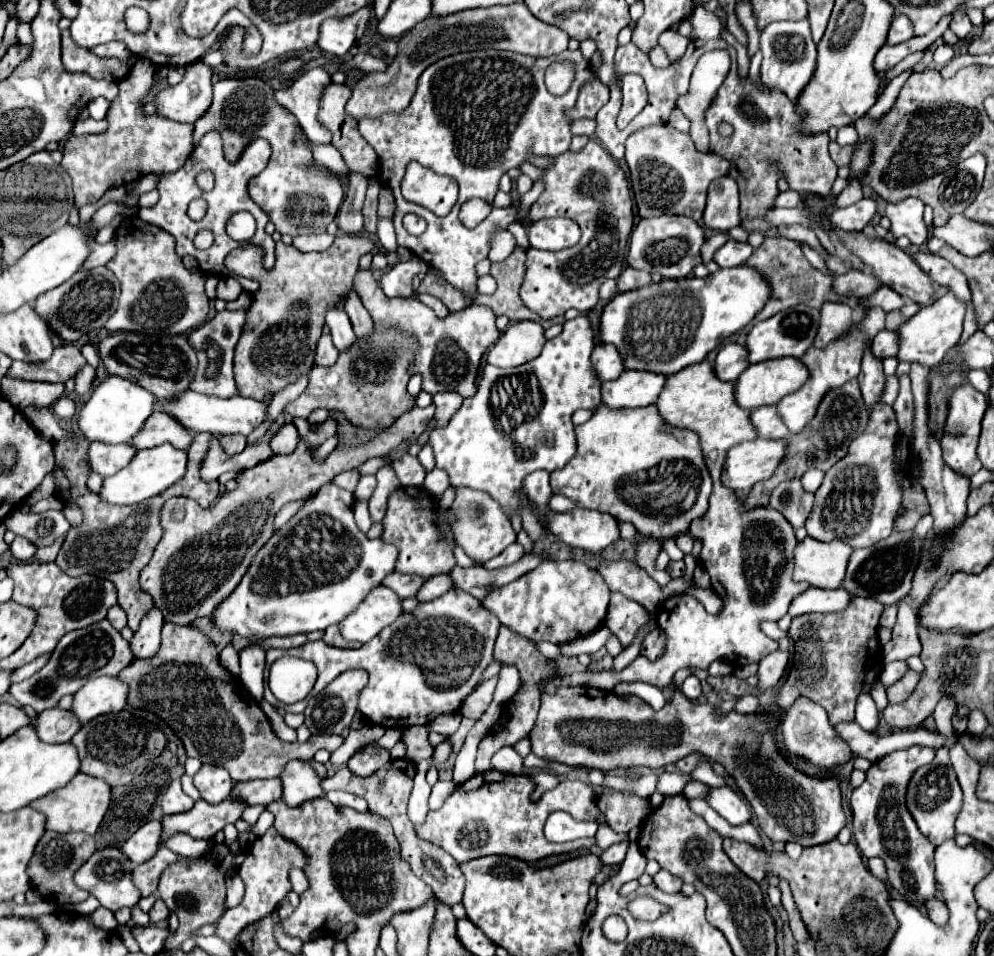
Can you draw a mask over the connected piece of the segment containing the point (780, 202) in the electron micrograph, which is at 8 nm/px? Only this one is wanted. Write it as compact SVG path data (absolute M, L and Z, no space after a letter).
M797 191L779 192L775 205L777 208L796 208L804 200L804 196Z

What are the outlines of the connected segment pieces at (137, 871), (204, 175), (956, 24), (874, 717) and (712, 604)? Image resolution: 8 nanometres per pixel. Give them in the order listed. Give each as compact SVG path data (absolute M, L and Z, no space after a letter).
M160 847L158 853L156 853L150 861L146 861L146 863L142 863L142 865L136 865L136 867L132 869L132 881L134 881L134 885L138 887L138 891L140 891L142 895L156 893L160 873L162 873L168 865L172 865L174 861L178 861L178 855L176 855L174 851L170 851L168 847Z
M202 171L196 177L196 184L203 191L210 191L214 187L214 175L211 171Z
M956 13L954 19L952 19L952 23L950 23L950 29L952 29L960 39L964 39L964 37L970 33L972 23L970 23L970 19L968 19L964 13Z
M860 695L858 703L856 703L856 723L864 729L864 731L876 731L878 727L878 711L876 705L872 701L870 695Z
M692 585L688 593L694 595L694 597L696 597L704 607L706 607L708 613L716 615L718 611L722 611L722 599L720 599L712 589L698 589L696 585Z

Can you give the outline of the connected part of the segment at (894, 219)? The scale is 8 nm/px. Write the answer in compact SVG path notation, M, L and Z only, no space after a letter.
M902 199L902 203L888 203L886 217L890 219L890 231L894 237L906 235L914 245L924 245L928 239L928 227L922 221L924 203L920 199Z

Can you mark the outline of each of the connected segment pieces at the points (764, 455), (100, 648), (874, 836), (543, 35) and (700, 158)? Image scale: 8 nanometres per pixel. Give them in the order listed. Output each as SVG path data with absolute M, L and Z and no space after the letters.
M754 439L728 449L722 483L732 491L746 491L754 483L770 479L786 451L784 441Z
M100 621L94 625L88 625L84 629L78 629L74 633L64 635L48 663L34 673L30 679L16 683L10 687L10 695L24 707L30 705L36 713L56 707L56 703L64 695L74 695L86 681L96 679L96 677L116 677L126 665L134 661L134 655L130 651L128 641L122 639L122 635L110 625L110 621Z
M908 747L892 751L866 771L866 781L852 793L854 837L864 857L880 857L886 863L888 881L912 905L924 909L926 899L936 895L934 845L918 831L906 807L906 785L912 773L934 759L930 747Z
M524 3L470 9L466 13L452 13L450 17L426 17L398 41L398 57L390 63L388 71L368 73L356 81L352 97L346 103L346 111L356 121L364 117L380 117L384 113L402 113L410 105L410 99L416 91L416 81L422 71L434 61L460 51L504 49L530 57L550 57L566 51L568 41L570 37L566 31L536 19Z
M670 125L644 127L630 135L626 141L626 161L632 175L632 189L640 217L670 213L700 221L706 207L706 189L710 181L726 175L730 169L730 163L722 157L698 151L688 133L676 131Z

